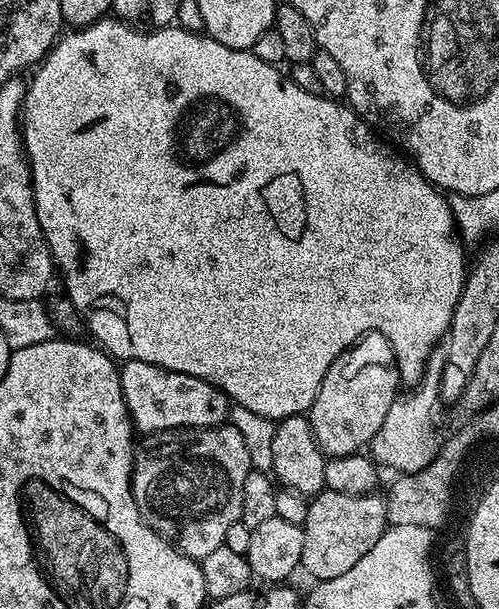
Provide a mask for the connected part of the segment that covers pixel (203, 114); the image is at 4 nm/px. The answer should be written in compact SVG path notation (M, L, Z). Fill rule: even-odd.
M105 19L93 25L87 25L84 29L69 32L69 34L69 37L67 35L61 36L56 44L49 49L48 56L39 62L38 68L35 70L37 73L33 75L32 82L30 80L27 82L22 110L22 136L28 160L32 166L32 190L38 211L38 223L44 232L44 238L52 253L53 262L58 266L59 276L60 273L64 276L64 285L68 288L67 300L72 302L72 306L75 307L77 314L83 320L84 317L88 320L88 329L97 337L95 340L113 358L119 359L121 362L141 361L170 371L194 375L206 383L215 385L218 389L223 389L235 404L246 407L246 411L254 411L254 415L269 417L270 420L277 423L283 421L285 417L298 417L307 414L309 407L318 395L318 387L322 383L330 363L334 363L334 359L338 359L338 355L342 355L347 349L352 348L365 333L373 332L386 335L386 339L396 356L396 366L400 369L401 386L419 386L420 382L424 380L424 370L429 368L428 356L431 355L432 348L439 341L441 344L442 338L448 332L454 315L454 307L460 298L466 276L466 257L464 261L463 249L465 246L458 236L456 220L452 218L452 208L448 206L447 196L437 189L416 168L415 164L410 163L407 156L401 155L391 144L381 140L370 128L368 122L360 118L347 104L341 103L328 95L319 97L318 95L310 95L310 91L302 91L302 87L293 83L291 76L284 74L283 77L277 66L262 63L262 59L255 57L249 50L231 49L222 43L218 43L210 36L191 33L179 27L155 31L137 31L133 26L125 25L119 19Z

